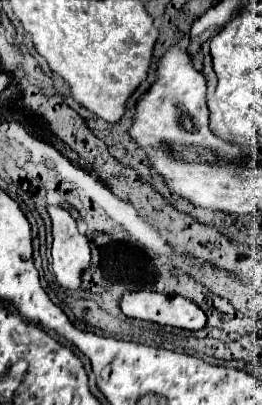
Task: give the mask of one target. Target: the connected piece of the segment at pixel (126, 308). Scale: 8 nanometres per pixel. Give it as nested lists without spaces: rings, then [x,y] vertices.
[[[130,291],[122,295],[120,309],[126,317],[144,319],[180,329],[202,329],[206,325],[204,311],[196,303],[180,295]]]

